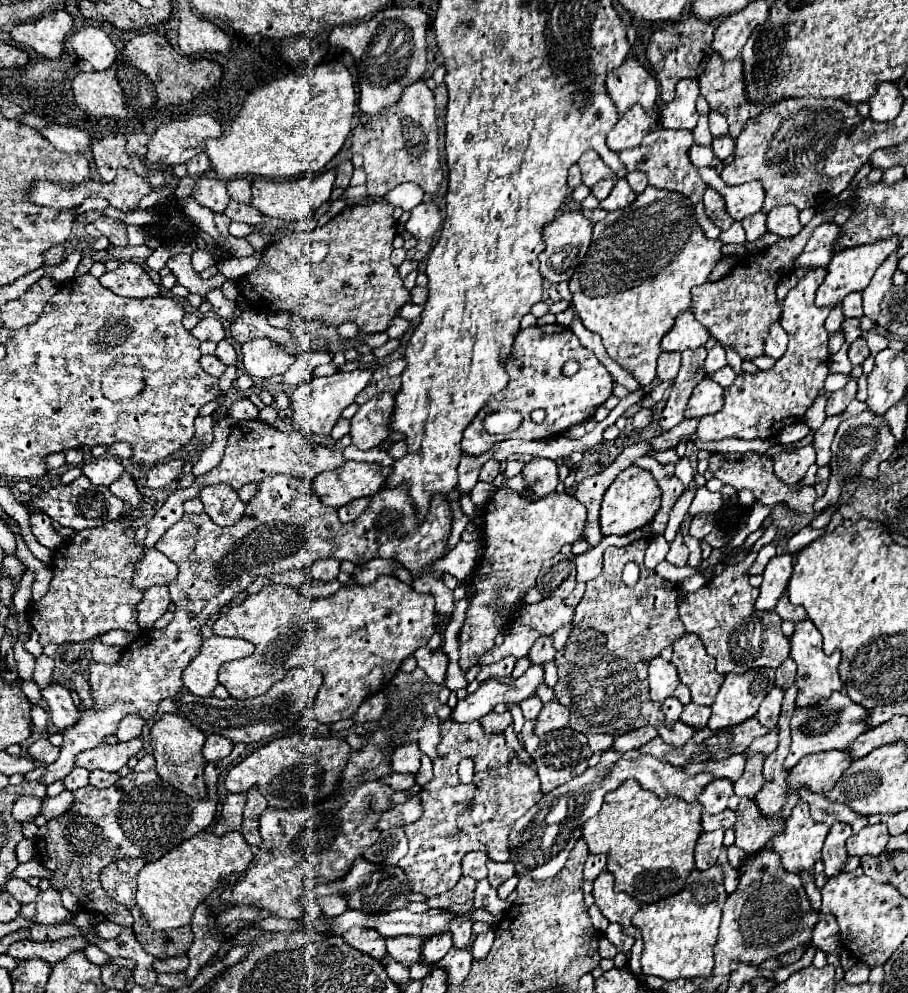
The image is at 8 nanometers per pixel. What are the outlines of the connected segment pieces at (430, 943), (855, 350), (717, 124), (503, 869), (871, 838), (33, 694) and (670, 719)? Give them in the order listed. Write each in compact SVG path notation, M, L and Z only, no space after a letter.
M450 933L432 935L422 945L422 959L426 963L436 963L448 953L448 947L452 947L452 935Z
M858 337L854 343L850 343L850 349L848 349L848 357L850 357L850 363L852 365L862 365L864 357L868 355L868 347L866 347L866 341L862 337Z
M710 111L710 131L712 131L714 137L720 137L720 135L728 133L726 119L720 113L716 113L716 111Z
M488 861L486 863L488 867L488 881L490 885L496 889L502 881L506 881L508 877L512 877L516 871L514 871L514 865L510 861L506 863L496 863L496 861Z
M876 823L876 825L866 825L862 831L854 833L848 837L846 849L848 855L880 855L886 849L886 841L888 841L888 829L884 823Z
M22 681L22 691L31 704L38 705L42 699L40 689L34 681Z
M674 697L664 699L662 701L662 713L664 713L664 723L668 727L672 727L678 721L680 713L682 713L682 703L678 699L674 699Z

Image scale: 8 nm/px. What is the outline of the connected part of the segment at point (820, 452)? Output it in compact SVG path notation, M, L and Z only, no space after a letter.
M842 413L834 417L826 417L824 425L814 431L814 449L816 449L816 465L826 465L830 461L830 443L834 439L834 433L838 425L842 423Z

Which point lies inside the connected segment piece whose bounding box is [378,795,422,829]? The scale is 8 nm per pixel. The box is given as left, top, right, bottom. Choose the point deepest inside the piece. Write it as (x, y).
(411, 811)

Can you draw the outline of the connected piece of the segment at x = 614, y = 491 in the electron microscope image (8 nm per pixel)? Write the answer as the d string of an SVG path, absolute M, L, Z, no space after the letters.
M630 465L614 479L614 483L604 493L600 509L602 535L626 535L638 527L644 527L648 521L652 521L658 509L660 509L660 487L656 479L652 477L650 471Z

